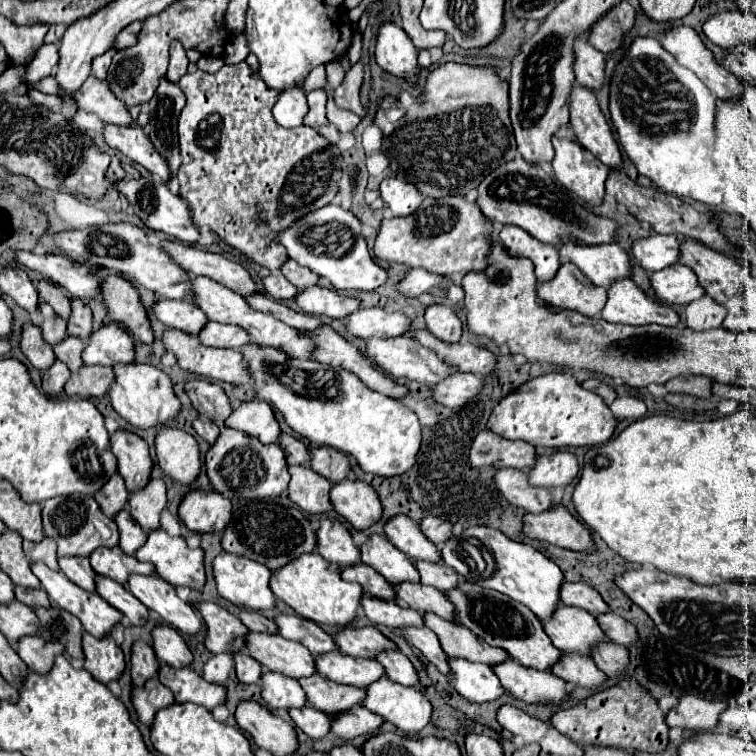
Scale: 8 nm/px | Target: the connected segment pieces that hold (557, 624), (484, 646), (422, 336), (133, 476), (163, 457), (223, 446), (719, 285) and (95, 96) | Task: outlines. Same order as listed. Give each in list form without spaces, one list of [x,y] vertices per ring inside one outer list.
[[[561,604],[555,610],[553,618],[543,626],[551,642],[563,654],[591,656],[593,646],[605,640],[603,630],[599,628],[595,616],[591,616],[587,610],[565,606],[565,604]]]
[[[431,612],[425,614],[423,618],[425,618],[425,626],[439,636],[445,654],[451,658],[465,658],[465,660],[487,664],[487,666],[495,666],[511,660],[507,652],[503,652],[501,648],[489,646],[485,640],[481,640],[479,636],[475,636],[471,630],[463,626],[447,622]]]
[[[411,328],[409,332],[405,332],[405,336],[411,336],[411,338],[419,340],[419,344],[423,344],[425,348],[435,350],[435,354],[445,364],[451,364],[451,366],[459,368],[461,372],[485,376],[495,368],[495,356],[487,348],[479,348],[479,346],[473,346],[467,342],[455,342],[455,344],[443,342],[443,340],[437,340],[429,330]]]
[[[117,430],[115,434],[111,434],[111,452],[117,456],[119,474],[123,476],[127,490],[143,490],[151,480],[153,470],[147,442],[133,432]]]
[[[165,428],[155,438],[159,468],[179,484],[193,484],[201,472],[197,442],[179,428]]]
[[[223,428],[223,432],[219,434],[219,440],[207,452],[205,464],[207,464],[207,476],[213,488],[229,500],[231,498],[257,500],[267,496],[279,496],[287,490],[287,484],[289,484],[287,460],[279,444],[265,446],[257,438],[231,428]]]
[[[693,238],[679,242],[679,262],[697,274],[699,286],[719,304],[741,294],[743,282],[749,278],[749,270],[739,260],[727,258]]]
[[[89,76],[83,82],[81,90],[75,91],[72,96],[76,102],[79,102],[77,106],[81,110],[97,114],[107,124],[117,124],[117,126],[133,124],[125,104],[121,100],[115,100],[113,92],[107,88],[107,84],[103,80]]]

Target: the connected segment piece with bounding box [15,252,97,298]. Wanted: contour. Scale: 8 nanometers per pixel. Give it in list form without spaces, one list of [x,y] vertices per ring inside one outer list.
[[[15,252],[17,262],[43,274],[59,288],[67,290],[73,298],[95,298],[97,296],[97,276],[91,272],[93,266],[73,262],[61,254],[33,254],[33,252]]]

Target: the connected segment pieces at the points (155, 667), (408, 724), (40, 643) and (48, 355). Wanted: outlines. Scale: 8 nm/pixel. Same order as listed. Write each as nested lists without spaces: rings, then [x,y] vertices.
[[[145,642],[133,644],[133,656],[131,656],[131,676],[133,684],[143,688],[147,680],[155,678],[159,672],[159,660],[153,652],[153,648]]]
[[[381,678],[367,688],[363,706],[395,724],[405,736],[419,734],[433,714],[433,706],[421,690],[395,684],[389,678]]]
[[[25,636],[15,644],[17,654],[35,674],[47,674],[59,654],[65,654],[63,644],[47,642],[41,636]]]
[[[27,322],[27,324],[23,326],[21,350],[23,350],[23,354],[29,358],[29,362],[31,362],[37,370],[41,370],[41,372],[45,372],[45,368],[51,368],[51,364],[57,360],[53,348],[43,340],[41,328],[37,328],[37,326],[31,324],[31,322]]]

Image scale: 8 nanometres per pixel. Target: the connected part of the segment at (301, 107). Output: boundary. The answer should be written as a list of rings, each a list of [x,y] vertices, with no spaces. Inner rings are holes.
[[[291,88],[285,90],[277,104],[273,106],[273,118],[275,122],[279,122],[285,128],[295,128],[303,124],[303,118],[307,116],[309,106],[307,106],[307,98],[305,92],[301,92],[301,88]]]

